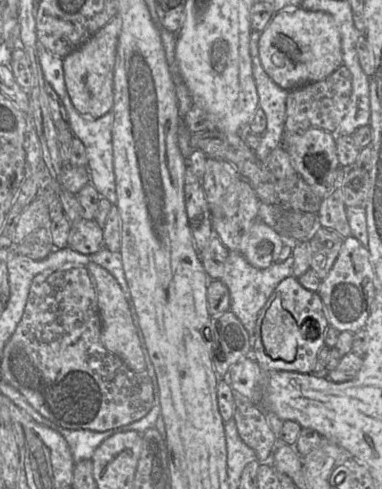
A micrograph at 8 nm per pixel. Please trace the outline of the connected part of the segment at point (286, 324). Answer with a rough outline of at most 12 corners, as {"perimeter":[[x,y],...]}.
{"perimeter":[[277,297],[262,323],[272,359],[291,362],[300,341],[294,317]]}

